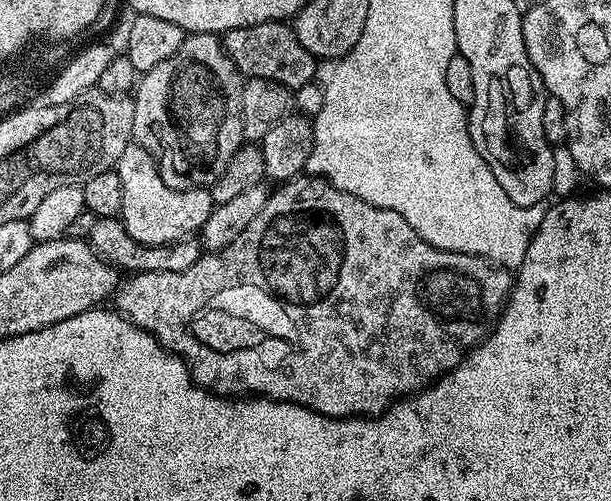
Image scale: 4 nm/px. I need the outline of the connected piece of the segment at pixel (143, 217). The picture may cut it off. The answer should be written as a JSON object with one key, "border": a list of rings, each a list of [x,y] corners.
{"border":[[[126,146],[115,170],[120,176],[124,193],[120,220],[133,241],[143,246],[164,247],[193,237],[201,231],[204,221],[215,208],[209,189],[174,191],[166,186],[155,157],[143,146]]]}

